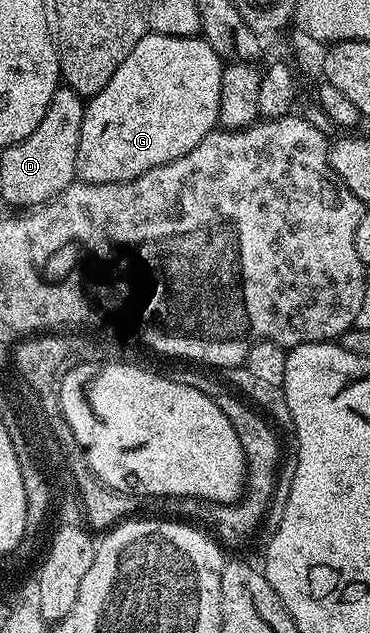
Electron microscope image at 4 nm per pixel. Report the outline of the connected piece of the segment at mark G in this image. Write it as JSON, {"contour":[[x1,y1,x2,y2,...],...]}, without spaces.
{"contour":[[154,32,146,34,146,36,144,36,137,44,137,48,133,48,133,52,129,52,129,56,125,56,125,60,121,64,121,68,117,68,117,72,113,72,113,80,109,80,109,84,105,84,105,88,101,88,101,92,94,94,83,107,81,140,79,141,78,177,82,179,82,181,92,182,93,184,131,182,137,176,141,176,145,172,149,172,161,164,169,164,173,160,177,160,181,156,185,156,185,152,189,152,193,148,197,148,197,144,201,144,203,137,216,129,219,120,219,105,221,104,221,76,223,75,224,65,224,59,219,58,217,52,210,47,210,44,208,44,202,36,174,38,168,34,156,34]]}

